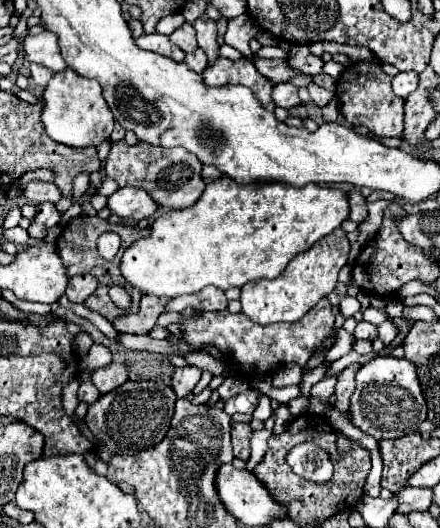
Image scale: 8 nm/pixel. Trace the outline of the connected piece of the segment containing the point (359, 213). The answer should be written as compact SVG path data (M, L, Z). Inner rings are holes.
M360 191L350 193L350 219L354 223L362 223L368 217L368 207L366 207L366 197Z

